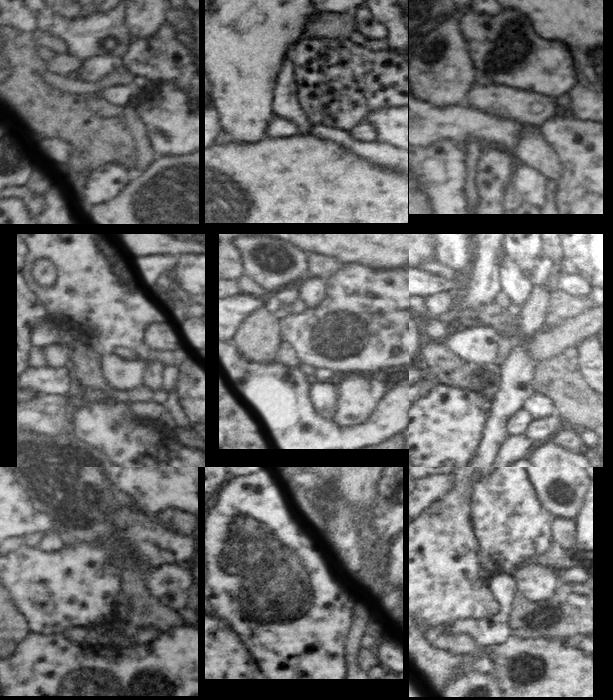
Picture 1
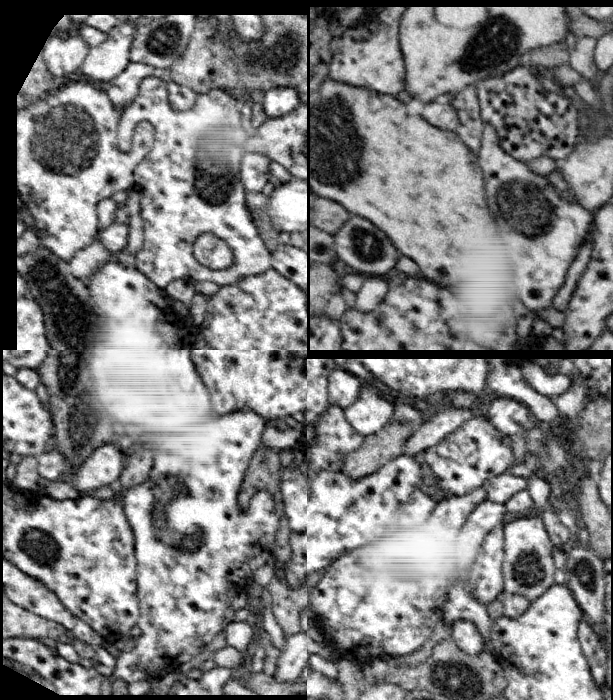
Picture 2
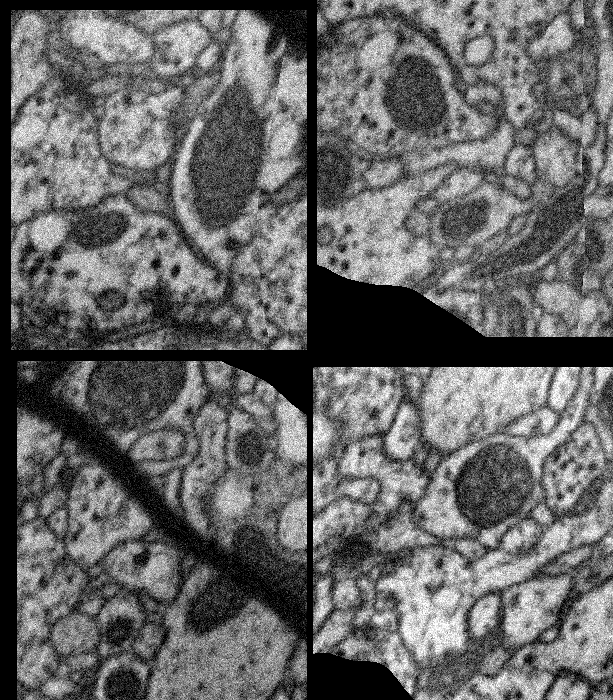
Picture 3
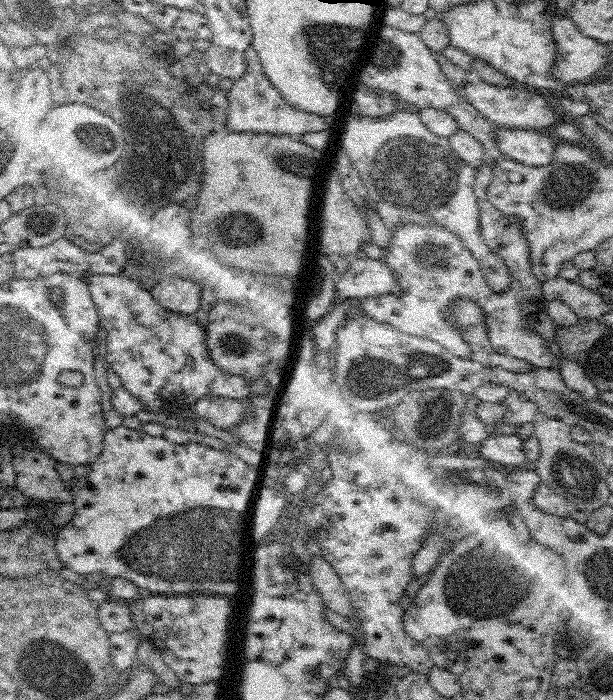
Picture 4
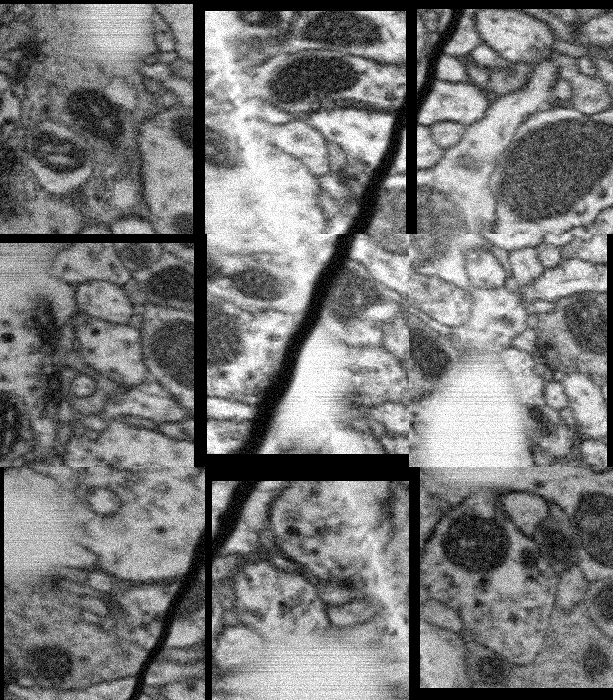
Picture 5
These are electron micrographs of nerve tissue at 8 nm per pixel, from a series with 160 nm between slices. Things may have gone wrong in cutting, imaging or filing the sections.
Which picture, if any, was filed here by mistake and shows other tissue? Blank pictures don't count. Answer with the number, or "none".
none

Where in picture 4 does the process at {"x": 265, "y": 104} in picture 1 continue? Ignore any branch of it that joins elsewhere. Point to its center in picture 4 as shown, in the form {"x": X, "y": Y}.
{"x": 322, "y": 45}

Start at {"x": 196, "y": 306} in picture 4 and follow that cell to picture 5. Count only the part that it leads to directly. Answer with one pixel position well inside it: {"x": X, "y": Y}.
{"x": 103, "y": 300}

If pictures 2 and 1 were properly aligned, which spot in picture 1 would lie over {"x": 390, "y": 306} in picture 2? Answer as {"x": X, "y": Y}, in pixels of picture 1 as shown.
{"x": 337, "y": 308}

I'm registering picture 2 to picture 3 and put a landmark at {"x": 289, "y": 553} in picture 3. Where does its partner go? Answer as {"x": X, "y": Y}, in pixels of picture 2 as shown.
{"x": 265, "y": 28}

